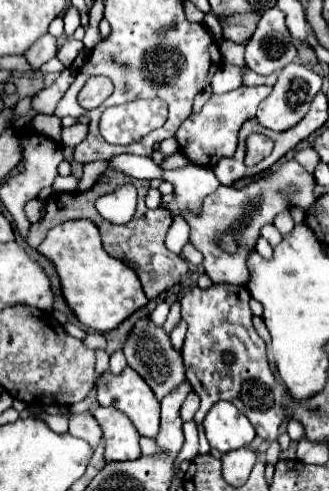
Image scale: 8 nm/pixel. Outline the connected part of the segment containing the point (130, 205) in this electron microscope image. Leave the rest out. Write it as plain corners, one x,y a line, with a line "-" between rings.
123,186
113,194
105,194
99,198
99,214
115,224
129,222
135,214
137,206
137,190
133,186

